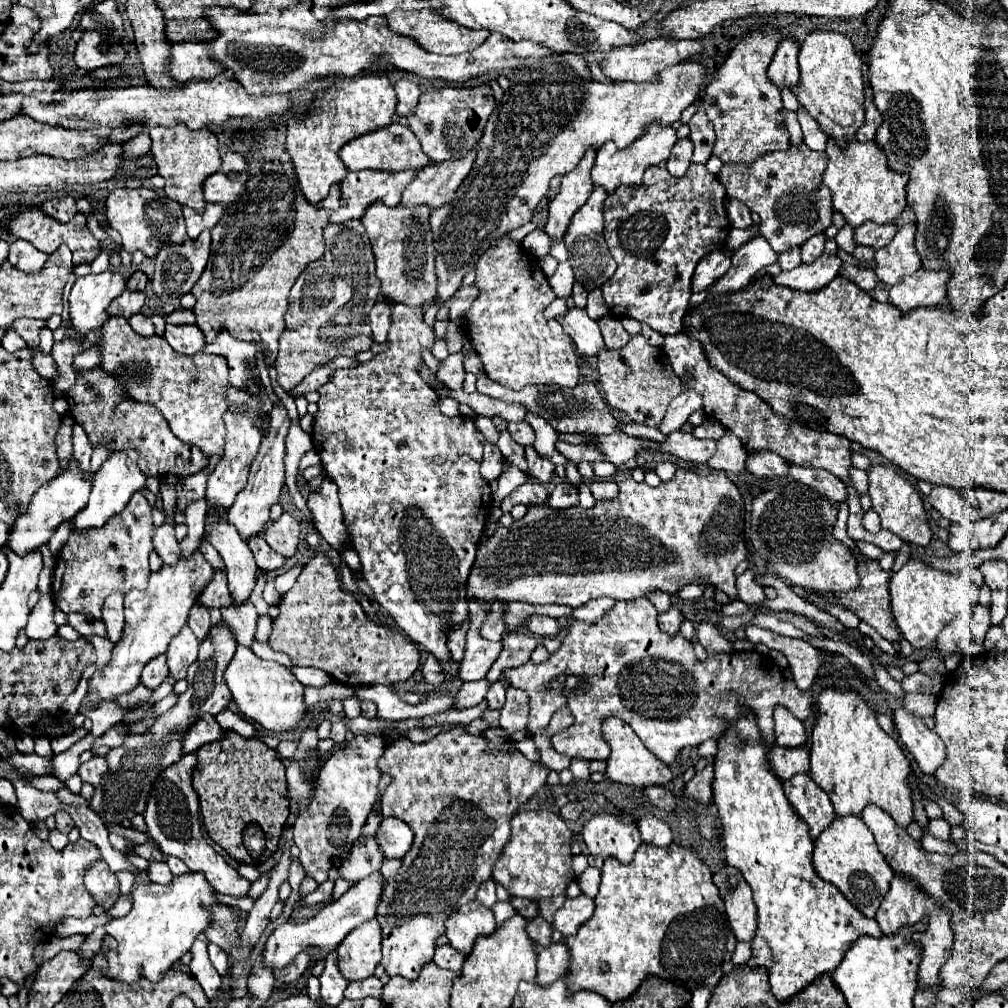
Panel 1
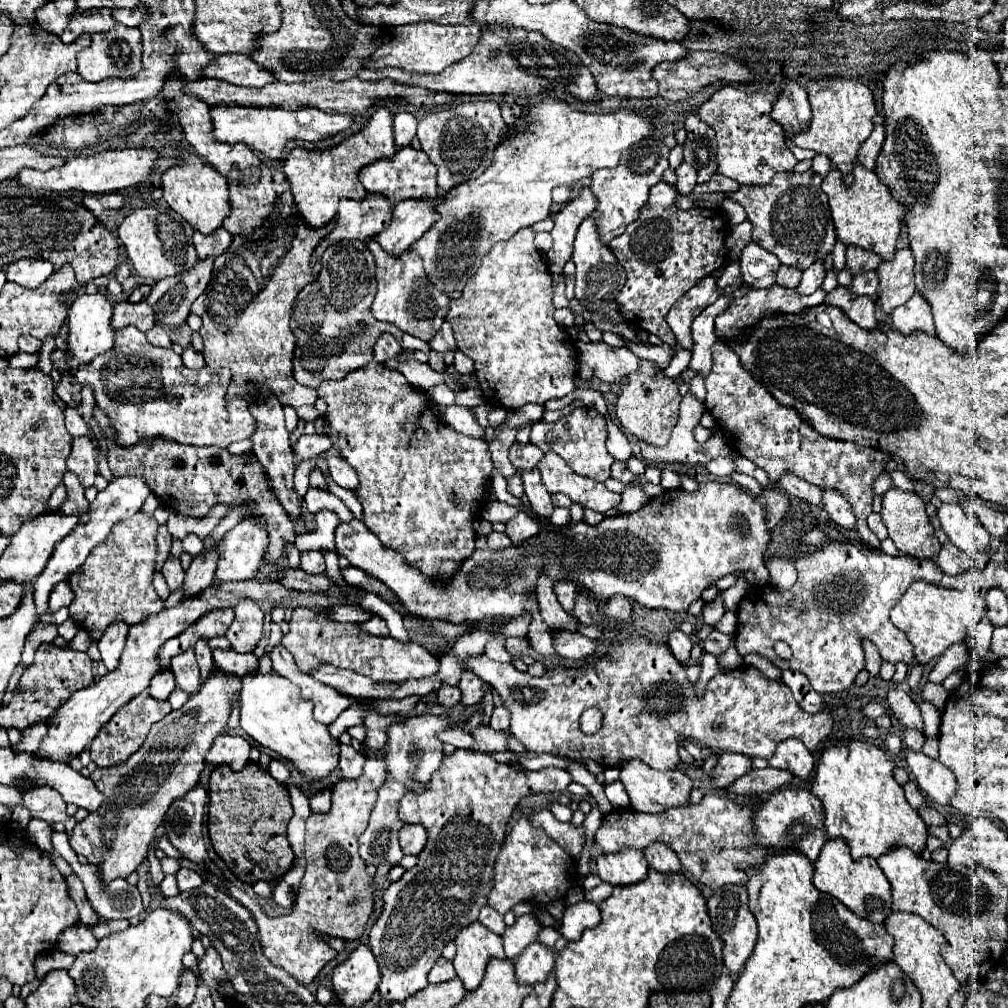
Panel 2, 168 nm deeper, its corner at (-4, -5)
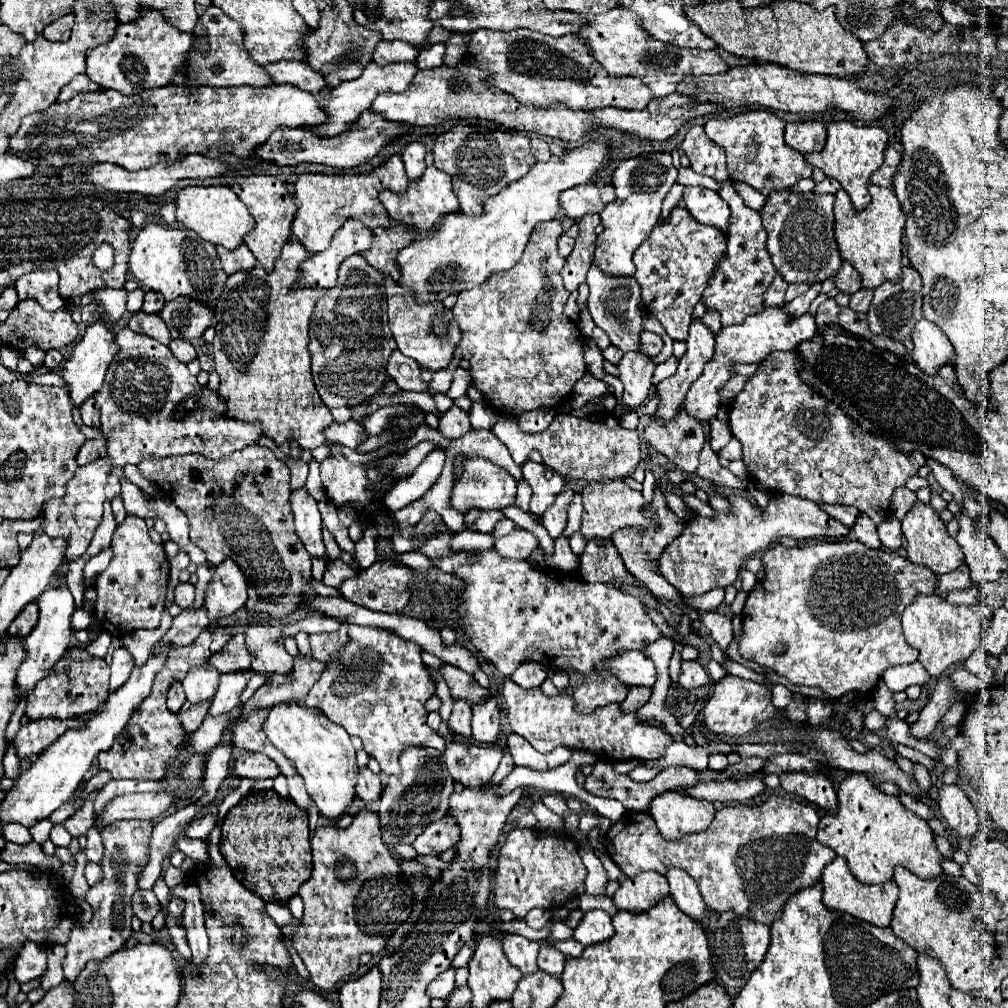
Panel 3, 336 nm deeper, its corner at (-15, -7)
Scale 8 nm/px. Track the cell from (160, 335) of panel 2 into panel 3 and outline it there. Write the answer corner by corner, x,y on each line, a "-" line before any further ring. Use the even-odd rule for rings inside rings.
171,340
171,342
169,342
169,350
171,350
181,362
185,362
185,364
197,356
193,344
191,344
191,342
185,342
185,340

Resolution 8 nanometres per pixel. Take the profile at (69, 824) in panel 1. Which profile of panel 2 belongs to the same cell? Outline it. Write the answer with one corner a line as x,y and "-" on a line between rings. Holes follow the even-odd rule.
214,670
202,684
200,692
192,694
182,708
172,710
164,720
152,726
144,746
132,754
124,766
102,768
108,802
104,802
96,814
88,814
88,818
74,828
70,844
76,854
86,856
90,864
100,868
104,888
108,882
128,878
138,870
148,856
154,830
164,820
170,804
198,784
200,772
206,766
206,752
218,732
226,726
230,710
238,700
238,690
240,678
228,678

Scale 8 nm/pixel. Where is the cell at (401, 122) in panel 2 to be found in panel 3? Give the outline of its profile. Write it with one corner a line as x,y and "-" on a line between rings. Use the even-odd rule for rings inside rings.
407,142
403,150
403,162
409,180
417,180
425,170
425,144
423,142

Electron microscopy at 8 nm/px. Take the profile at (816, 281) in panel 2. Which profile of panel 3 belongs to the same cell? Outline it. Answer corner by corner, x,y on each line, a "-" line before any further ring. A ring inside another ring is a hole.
813,284
805,294
797,296
797,298
791,300
791,302
787,302
787,304
785,304
785,310
787,310
791,316
801,316
801,314
805,314
805,312
809,310
809,304
811,304
819,294
821,294
821,284

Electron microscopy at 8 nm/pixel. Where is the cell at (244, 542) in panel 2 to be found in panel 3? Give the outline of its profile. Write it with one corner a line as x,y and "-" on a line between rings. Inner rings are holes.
223,560
219,568
215,568
213,578
207,586
205,592
205,608
209,612
211,624
217,624
219,618
231,616
237,610
241,610
247,602
247,590
249,590
249,580
235,564
235,560

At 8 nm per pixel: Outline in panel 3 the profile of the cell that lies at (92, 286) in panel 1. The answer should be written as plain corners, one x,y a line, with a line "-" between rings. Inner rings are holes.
97,320
87,326
81,342
77,342
77,346
71,352
71,358
63,366
63,378
69,384
69,396
75,406
81,406
91,394
101,390
107,366
111,364
117,350
119,350
119,346
115,344
115,334
111,328
107,328
107,324
103,320

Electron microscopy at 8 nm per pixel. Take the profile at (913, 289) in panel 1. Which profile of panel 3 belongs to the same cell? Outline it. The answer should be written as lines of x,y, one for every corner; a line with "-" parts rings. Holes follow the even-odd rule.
921,318
911,334
913,340
913,354
911,360
927,374
935,374
937,368
955,360
955,352
947,336
937,324

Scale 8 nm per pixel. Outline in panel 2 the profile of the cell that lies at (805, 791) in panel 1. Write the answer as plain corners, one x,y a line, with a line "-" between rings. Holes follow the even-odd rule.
782,788
764,802
748,806
738,806
724,796
712,794
704,796
696,806
666,810
664,814
640,814
632,808
614,808
604,816
594,842
604,854
618,854
622,848
644,852
654,842
666,844
678,854
684,872
688,872
694,882
716,890
726,884
744,886
748,882
746,870
762,866
770,852
800,852
814,864
826,844
820,818
824,818
824,808
818,798
804,788

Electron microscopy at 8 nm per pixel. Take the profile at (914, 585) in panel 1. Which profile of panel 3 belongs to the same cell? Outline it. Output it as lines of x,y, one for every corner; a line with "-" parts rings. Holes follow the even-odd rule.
917,596
903,612
905,640
919,650
919,662
931,676
941,676
947,668
967,660
981,640
981,630
991,622
993,610
987,604
957,606
939,596

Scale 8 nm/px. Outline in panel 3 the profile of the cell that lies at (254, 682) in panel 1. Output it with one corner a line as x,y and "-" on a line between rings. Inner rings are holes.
279,702
269,708
263,732
305,780
305,788
315,800
319,812
327,818
339,818
351,804
357,784
355,748
345,728
327,720
319,708
303,708
297,702

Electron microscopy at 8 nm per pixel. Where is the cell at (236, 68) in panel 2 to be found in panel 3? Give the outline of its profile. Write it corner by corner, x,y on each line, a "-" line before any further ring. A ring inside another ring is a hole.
275,62
267,64
265,68
273,84
295,84
307,92
319,92
323,86
327,86
323,76
303,62

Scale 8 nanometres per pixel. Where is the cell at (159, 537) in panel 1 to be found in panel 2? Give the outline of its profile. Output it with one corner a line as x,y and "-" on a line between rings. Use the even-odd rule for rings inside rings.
170,556
170,558
166,560
164,568
162,568
162,574
164,574
164,578
166,578
166,584
168,584
170,592
176,592
176,590
182,588
182,584
184,584
184,570
182,570
178,558
172,558
172,556

